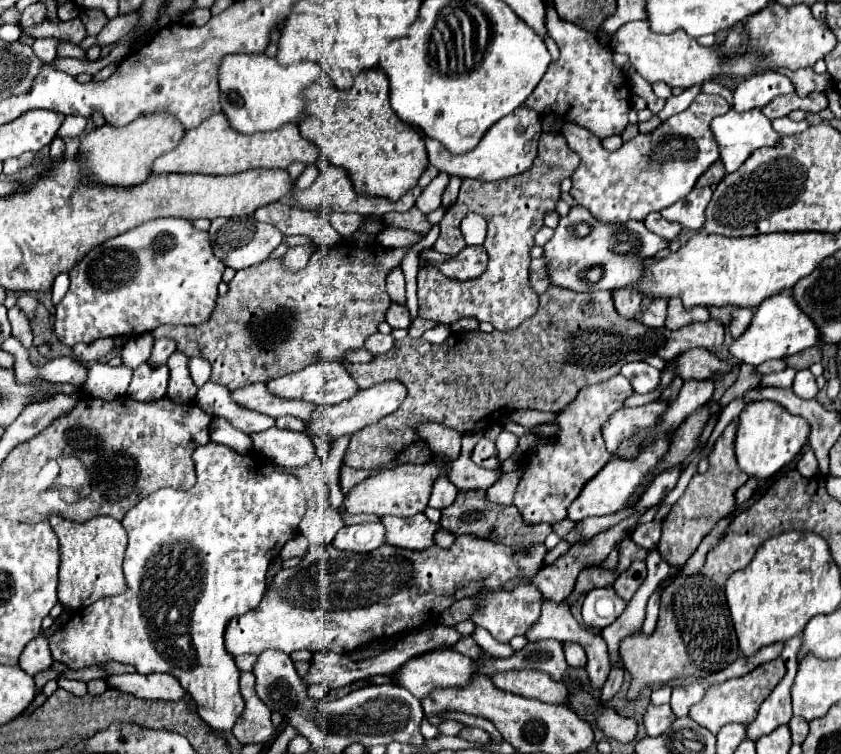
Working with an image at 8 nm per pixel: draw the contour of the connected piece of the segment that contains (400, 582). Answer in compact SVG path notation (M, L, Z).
M458 536L450 550L432 546L422 552L384 544L374 554L352 554L340 552L332 544L314 544L308 548L298 566L290 570L282 568L272 578L260 604L252 612L234 616L228 622L224 632L226 650L232 656L262 654L264 650L280 650L284 654L294 650L332 650L346 655L346 652L354 650L354 646L362 646L372 638L384 636L386 628L388 636L394 636L402 630L416 630L422 626L422 620L428 620L428 616L438 616L442 608L464 596L478 596L480 600L480 610L472 616L472 622L486 628L496 640L510 642L514 636L524 634L536 622L536 616L540 616L542 594L538 588L532 588L532 584L520 584L514 590L496 590L492 586L500 586L514 576L532 576L532 572L538 572L542 566L544 554L544 544L532 546L528 554L516 554L508 552L508 548L502 548L502 544L476 540L474 536Z

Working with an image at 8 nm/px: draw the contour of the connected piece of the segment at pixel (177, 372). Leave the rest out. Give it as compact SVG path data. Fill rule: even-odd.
M174 352L168 358L168 368L170 368L170 380L168 380L168 392L166 396L170 400L176 400L178 404L190 404L196 398L196 384L190 378L188 370L188 356L182 352Z

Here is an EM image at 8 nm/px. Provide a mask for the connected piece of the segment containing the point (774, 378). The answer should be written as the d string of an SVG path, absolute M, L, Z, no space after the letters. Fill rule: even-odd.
M786 368L786 370L782 370L782 372L776 372L776 374L768 374L768 376L764 376L764 380L760 382L760 386L764 386L766 382L778 384L780 388L784 388L784 386L792 386L794 376L796 376L796 372L794 372L792 368Z

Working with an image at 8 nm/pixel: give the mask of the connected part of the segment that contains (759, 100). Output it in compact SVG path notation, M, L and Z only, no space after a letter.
M766 72L762 76L754 76L750 80L740 82L734 90L734 104L732 108L736 112L746 112L750 108L762 108L770 100L782 94L794 92L794 84L786 82L786 76L780 72Z

